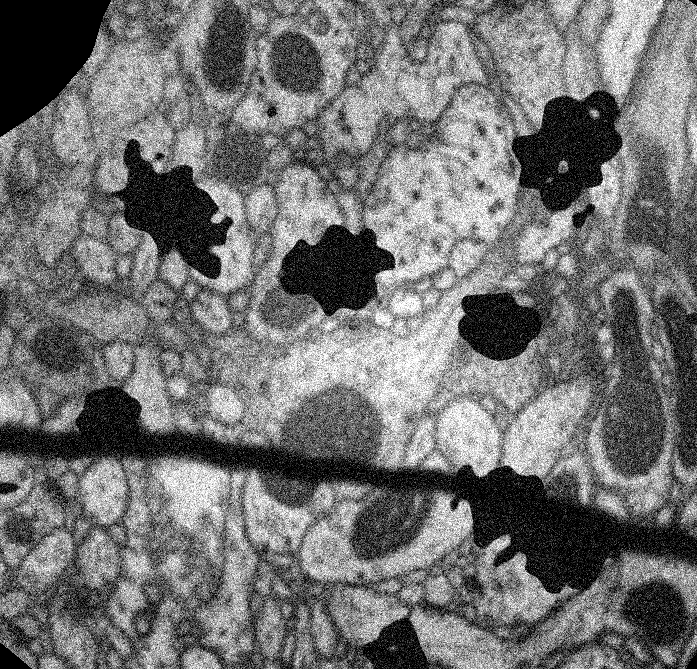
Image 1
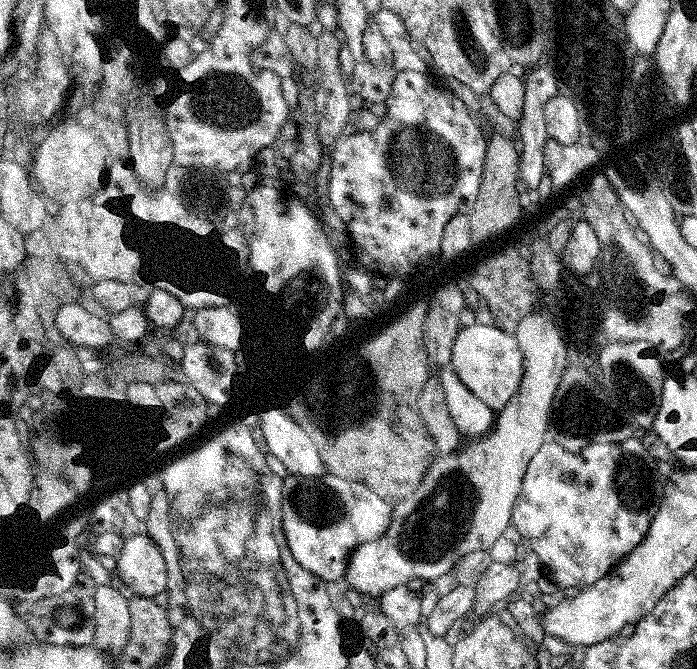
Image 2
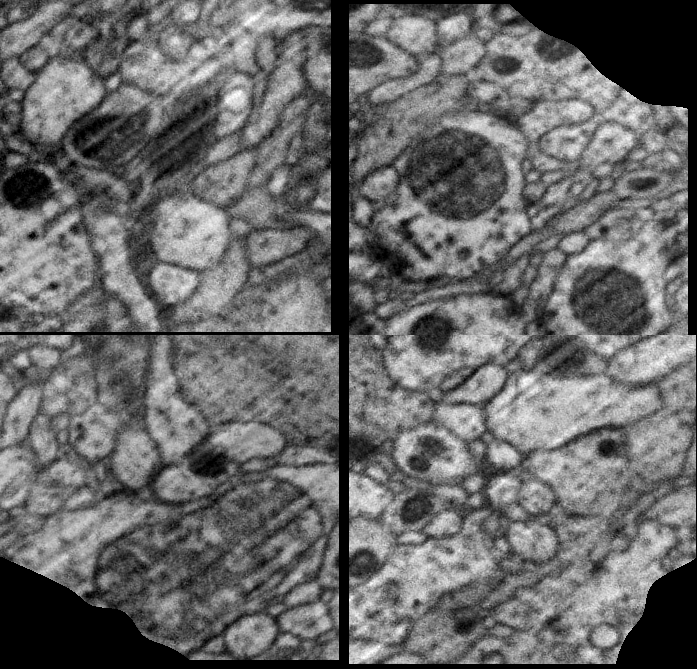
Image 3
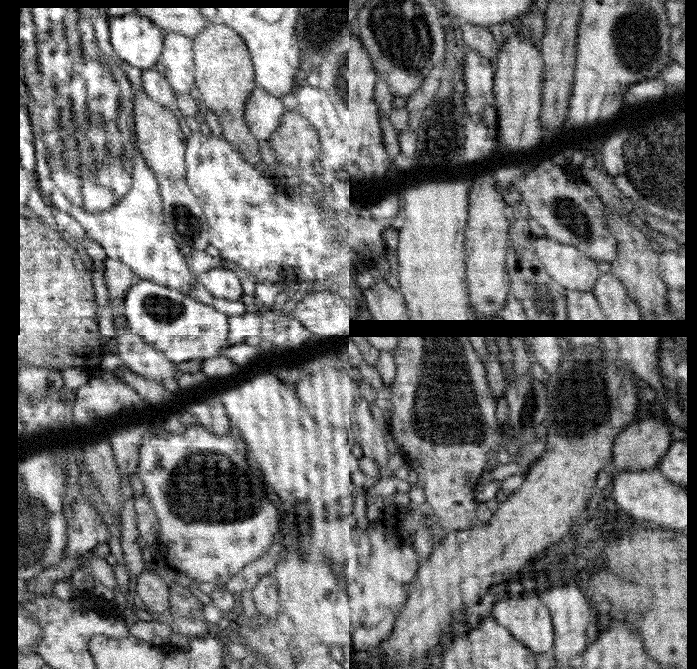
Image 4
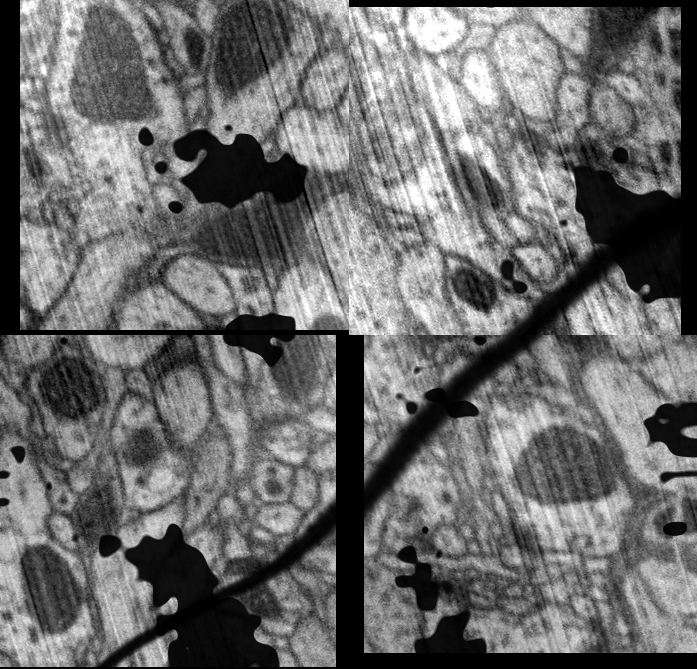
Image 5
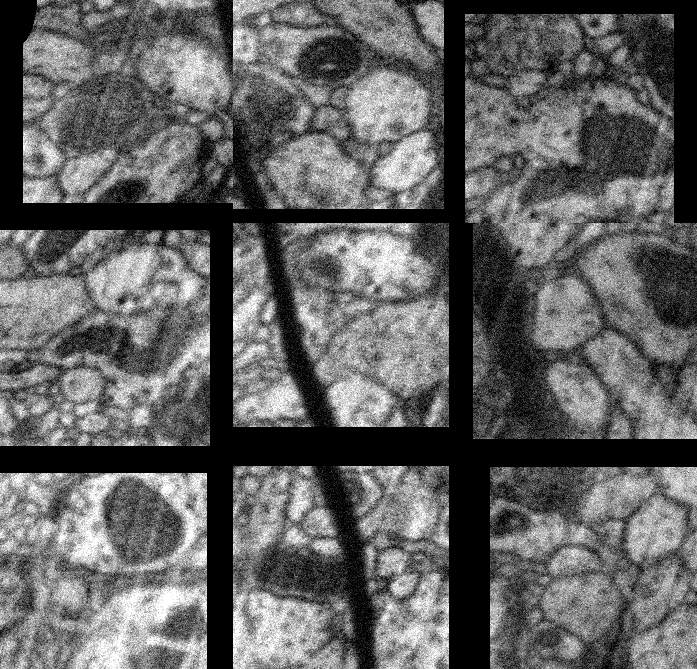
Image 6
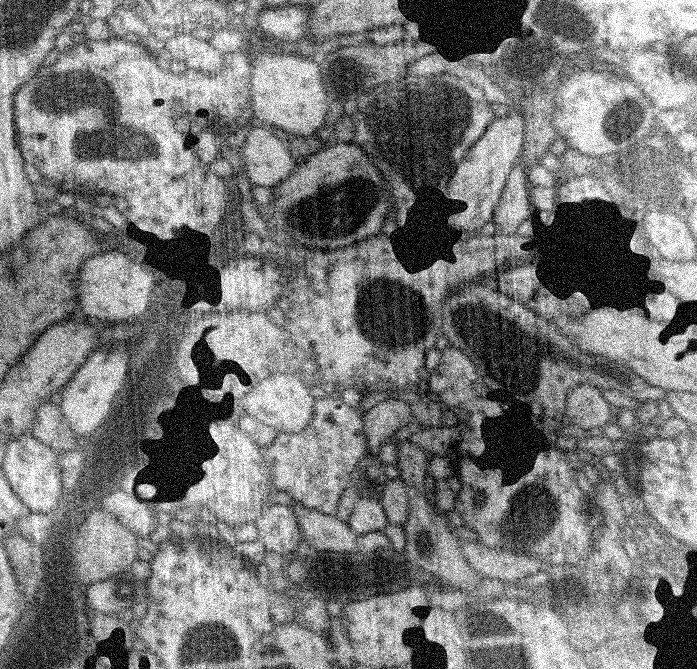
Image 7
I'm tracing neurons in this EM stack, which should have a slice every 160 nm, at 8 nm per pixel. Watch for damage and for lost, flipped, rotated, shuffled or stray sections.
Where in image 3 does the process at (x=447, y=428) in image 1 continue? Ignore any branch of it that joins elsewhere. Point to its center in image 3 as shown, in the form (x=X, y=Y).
(x=187, y=230)

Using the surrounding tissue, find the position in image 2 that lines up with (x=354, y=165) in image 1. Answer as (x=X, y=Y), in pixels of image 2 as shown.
(x=315, y=173)

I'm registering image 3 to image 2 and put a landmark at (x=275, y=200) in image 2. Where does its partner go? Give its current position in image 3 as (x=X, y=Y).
(x=506, y=315)

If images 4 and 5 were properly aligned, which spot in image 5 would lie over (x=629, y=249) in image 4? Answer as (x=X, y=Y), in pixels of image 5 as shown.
(x=295, y=607)

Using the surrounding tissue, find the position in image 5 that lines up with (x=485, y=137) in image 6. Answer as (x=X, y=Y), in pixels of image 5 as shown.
(x=127, y=213)

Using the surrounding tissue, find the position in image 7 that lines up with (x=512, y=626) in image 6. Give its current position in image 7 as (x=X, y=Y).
(x=158, y=579)

